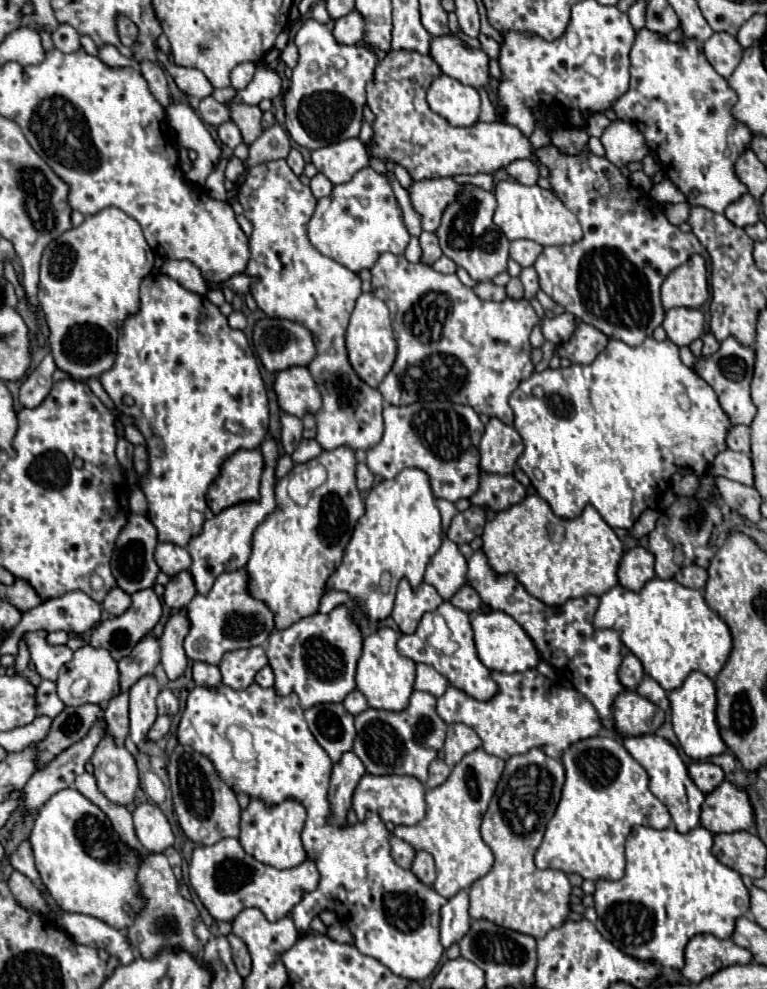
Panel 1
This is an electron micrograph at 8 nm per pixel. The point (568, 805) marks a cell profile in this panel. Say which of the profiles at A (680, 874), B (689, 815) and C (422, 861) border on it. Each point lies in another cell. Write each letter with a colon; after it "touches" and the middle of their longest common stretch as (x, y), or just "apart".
A: touches (625, 851)
B: touches (649, 781)
C: apart

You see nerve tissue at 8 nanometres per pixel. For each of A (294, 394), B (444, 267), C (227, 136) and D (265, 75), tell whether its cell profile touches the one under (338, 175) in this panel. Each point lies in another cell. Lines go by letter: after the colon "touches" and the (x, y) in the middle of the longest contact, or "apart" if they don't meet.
A: apart
B: apart
C: apart
D: apart

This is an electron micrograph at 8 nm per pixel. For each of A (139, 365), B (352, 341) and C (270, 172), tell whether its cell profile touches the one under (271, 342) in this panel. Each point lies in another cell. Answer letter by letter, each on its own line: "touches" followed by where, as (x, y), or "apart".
A: touches (253, 350)
B: apart
C: touches (304, 327)

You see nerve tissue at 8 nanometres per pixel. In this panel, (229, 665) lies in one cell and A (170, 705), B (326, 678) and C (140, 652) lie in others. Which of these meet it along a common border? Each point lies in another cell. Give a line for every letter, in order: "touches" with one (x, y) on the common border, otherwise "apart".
A: apart
B: touches (265, 654)
C: apart

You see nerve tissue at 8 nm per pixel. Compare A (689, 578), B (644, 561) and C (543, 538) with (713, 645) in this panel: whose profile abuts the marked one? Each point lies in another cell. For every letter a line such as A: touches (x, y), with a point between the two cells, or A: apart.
A: touches (686, 586)
B: touches (636, 591)
C: touches (608, 590)

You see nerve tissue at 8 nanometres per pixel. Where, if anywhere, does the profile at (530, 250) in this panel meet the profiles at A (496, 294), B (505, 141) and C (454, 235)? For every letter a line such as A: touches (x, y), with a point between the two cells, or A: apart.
A: apart
B: apart
C: touches (508, 250)

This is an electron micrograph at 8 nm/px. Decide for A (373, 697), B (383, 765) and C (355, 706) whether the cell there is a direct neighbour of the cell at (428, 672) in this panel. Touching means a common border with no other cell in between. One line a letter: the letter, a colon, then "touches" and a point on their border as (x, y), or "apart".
A: touches (415, 677)
B: touches (427, 692)
C: apart

